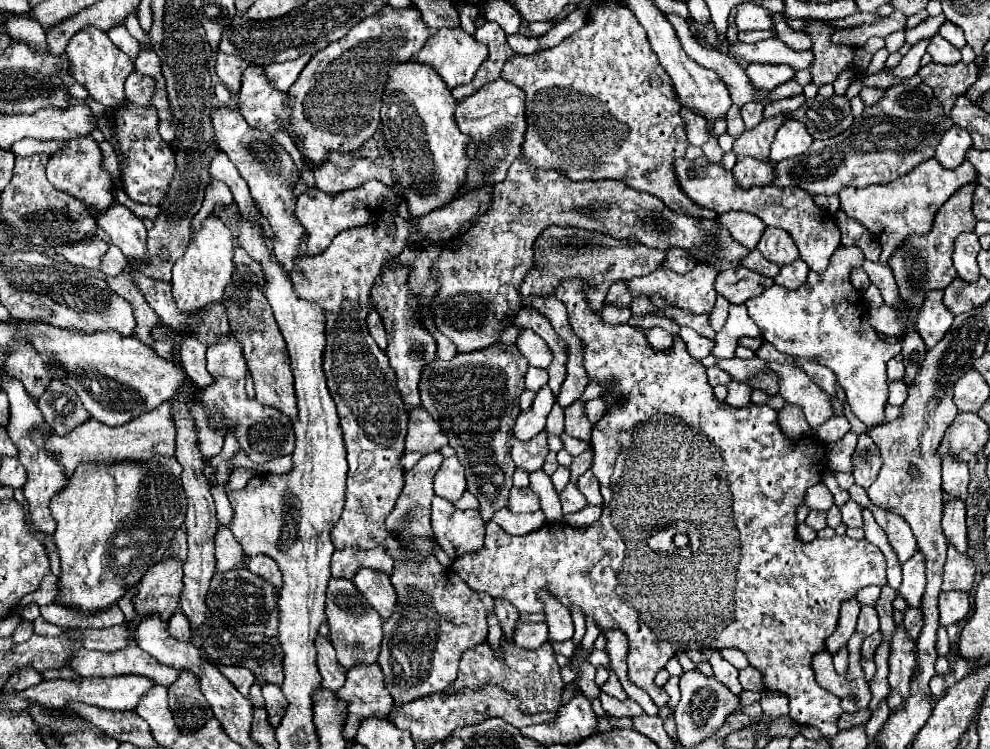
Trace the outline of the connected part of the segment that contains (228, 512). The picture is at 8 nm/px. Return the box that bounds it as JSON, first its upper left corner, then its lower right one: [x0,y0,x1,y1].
[212,486,232,526]

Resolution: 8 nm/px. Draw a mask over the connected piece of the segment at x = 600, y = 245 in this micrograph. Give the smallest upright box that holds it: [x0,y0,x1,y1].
[522,226,668,310]

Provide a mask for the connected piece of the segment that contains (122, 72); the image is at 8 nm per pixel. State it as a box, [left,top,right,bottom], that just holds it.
[66,28,136,108]

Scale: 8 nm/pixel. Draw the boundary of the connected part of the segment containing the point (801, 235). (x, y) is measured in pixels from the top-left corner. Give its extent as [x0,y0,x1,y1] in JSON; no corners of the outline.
[674,158,840,272]

